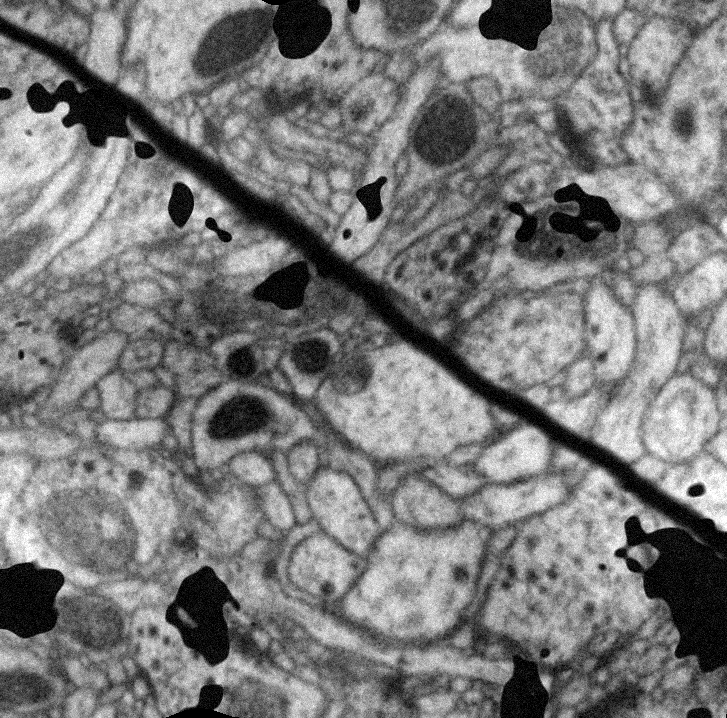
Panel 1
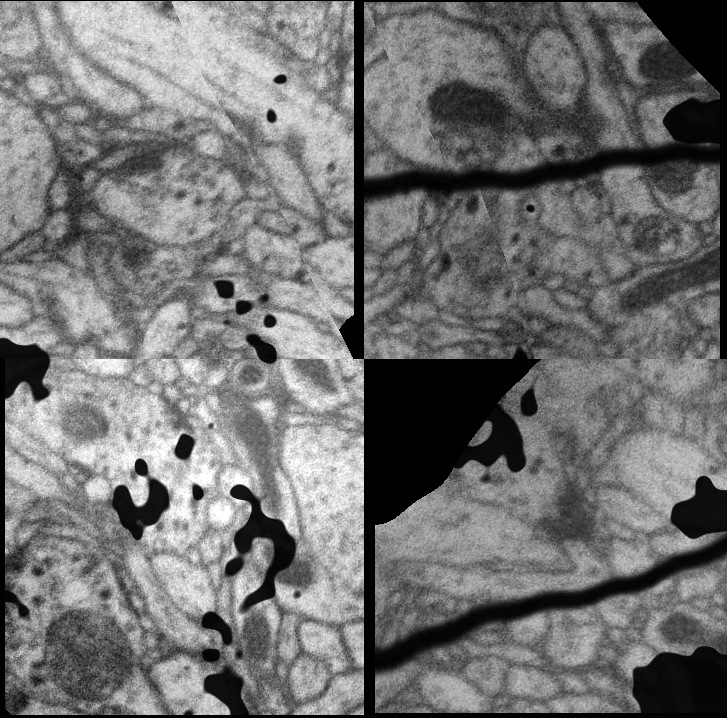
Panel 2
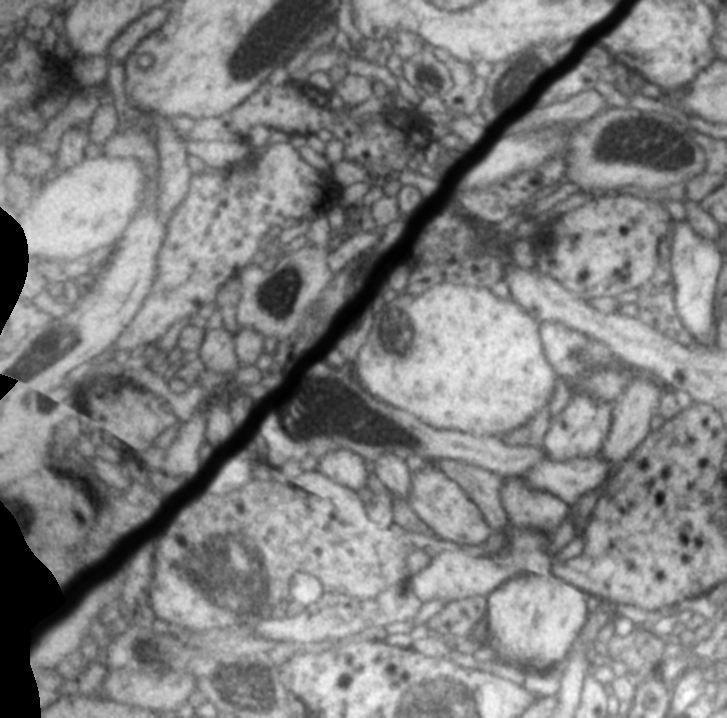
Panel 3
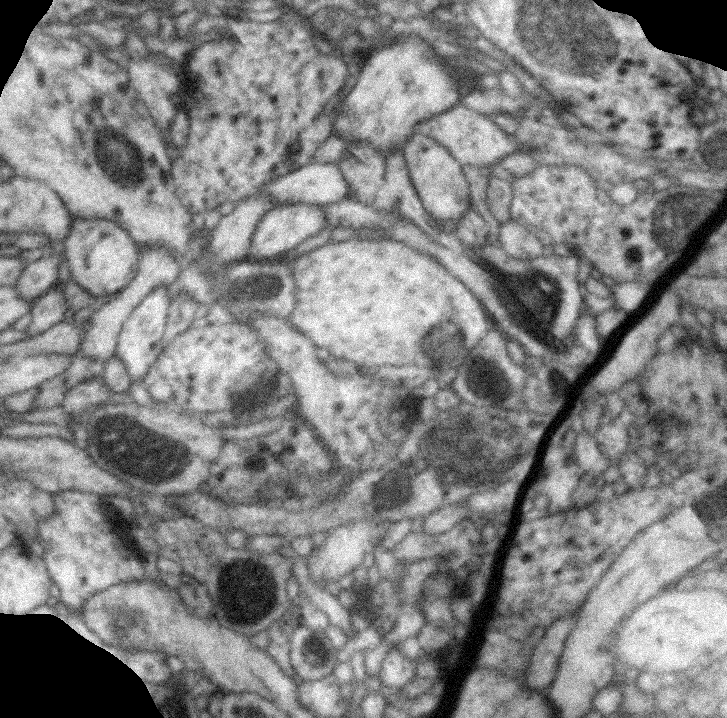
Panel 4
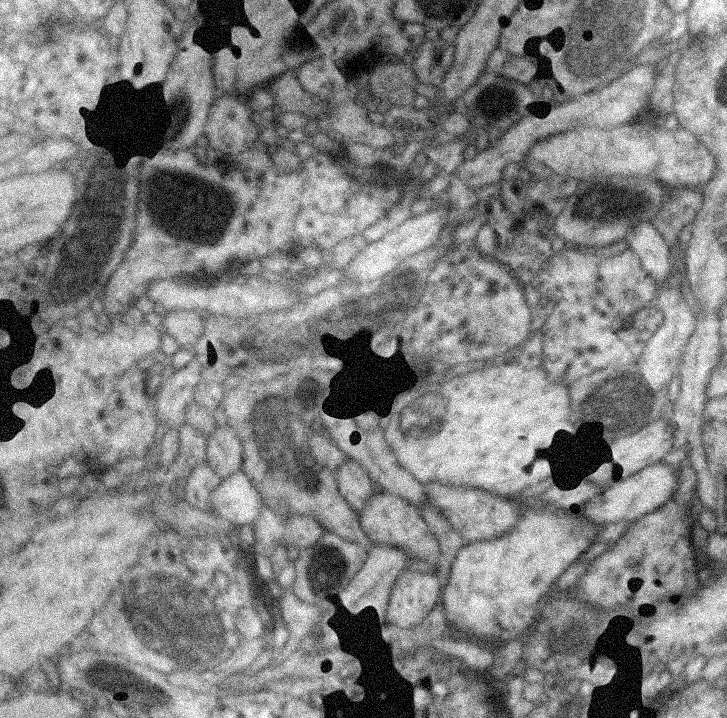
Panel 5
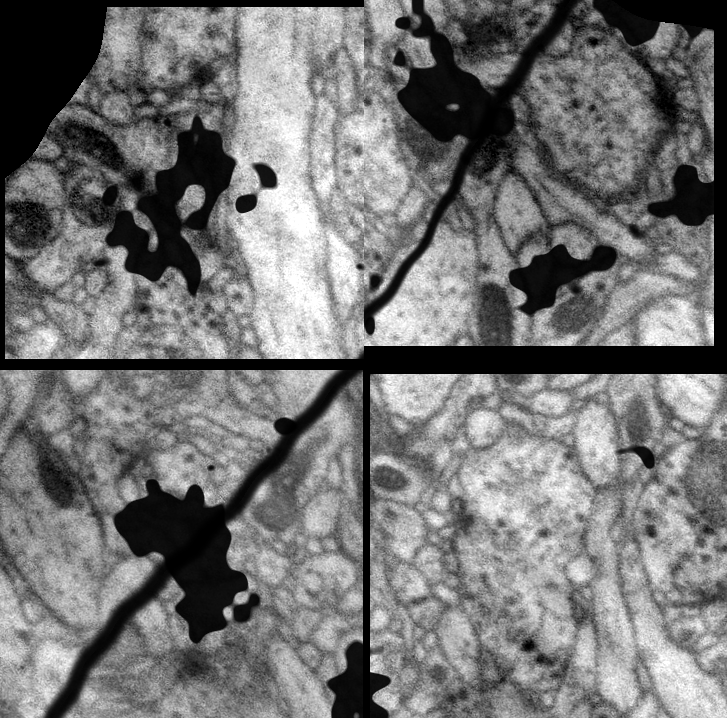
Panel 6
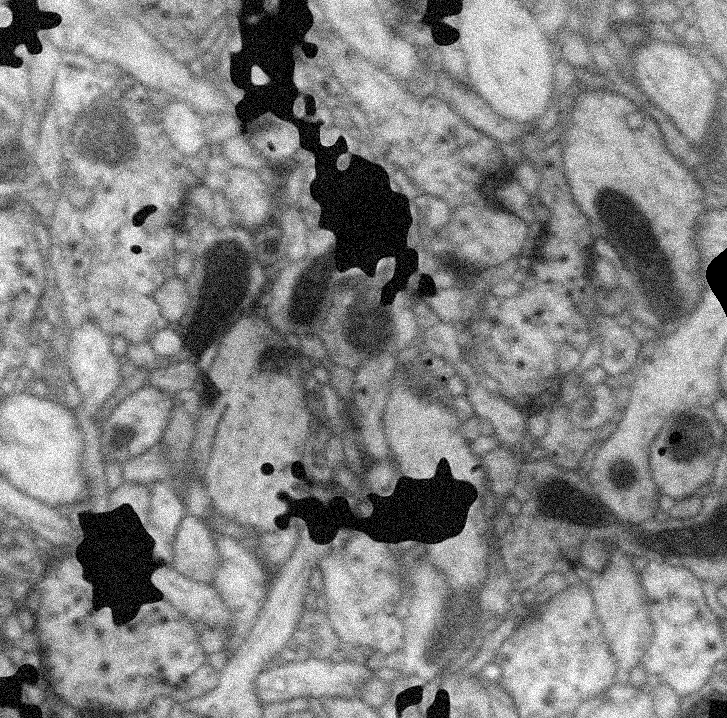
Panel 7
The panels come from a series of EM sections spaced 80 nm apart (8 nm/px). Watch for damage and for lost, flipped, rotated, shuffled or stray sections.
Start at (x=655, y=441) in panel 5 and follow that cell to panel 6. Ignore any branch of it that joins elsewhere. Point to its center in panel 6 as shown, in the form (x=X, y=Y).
(x=519, y=213)

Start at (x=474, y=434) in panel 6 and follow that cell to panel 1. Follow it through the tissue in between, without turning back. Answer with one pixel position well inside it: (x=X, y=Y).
(x=253, y=468)

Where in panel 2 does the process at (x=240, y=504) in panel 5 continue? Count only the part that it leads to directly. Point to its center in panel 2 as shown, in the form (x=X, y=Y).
(x=103, y=361)

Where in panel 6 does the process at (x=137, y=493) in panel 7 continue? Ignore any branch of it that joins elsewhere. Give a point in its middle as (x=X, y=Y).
(x=572, y=243)

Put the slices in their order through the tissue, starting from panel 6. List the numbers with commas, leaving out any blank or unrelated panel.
6, 2, 7, 3, 4, 1, 5

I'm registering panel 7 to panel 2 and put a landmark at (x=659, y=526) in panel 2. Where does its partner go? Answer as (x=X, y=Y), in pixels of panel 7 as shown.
(x=461, y=77)

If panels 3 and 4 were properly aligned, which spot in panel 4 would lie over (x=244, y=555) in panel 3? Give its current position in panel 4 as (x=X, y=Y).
(x=665, y=234)

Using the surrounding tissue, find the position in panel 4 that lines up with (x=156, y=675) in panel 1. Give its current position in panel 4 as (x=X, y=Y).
(x=685, y=109)

